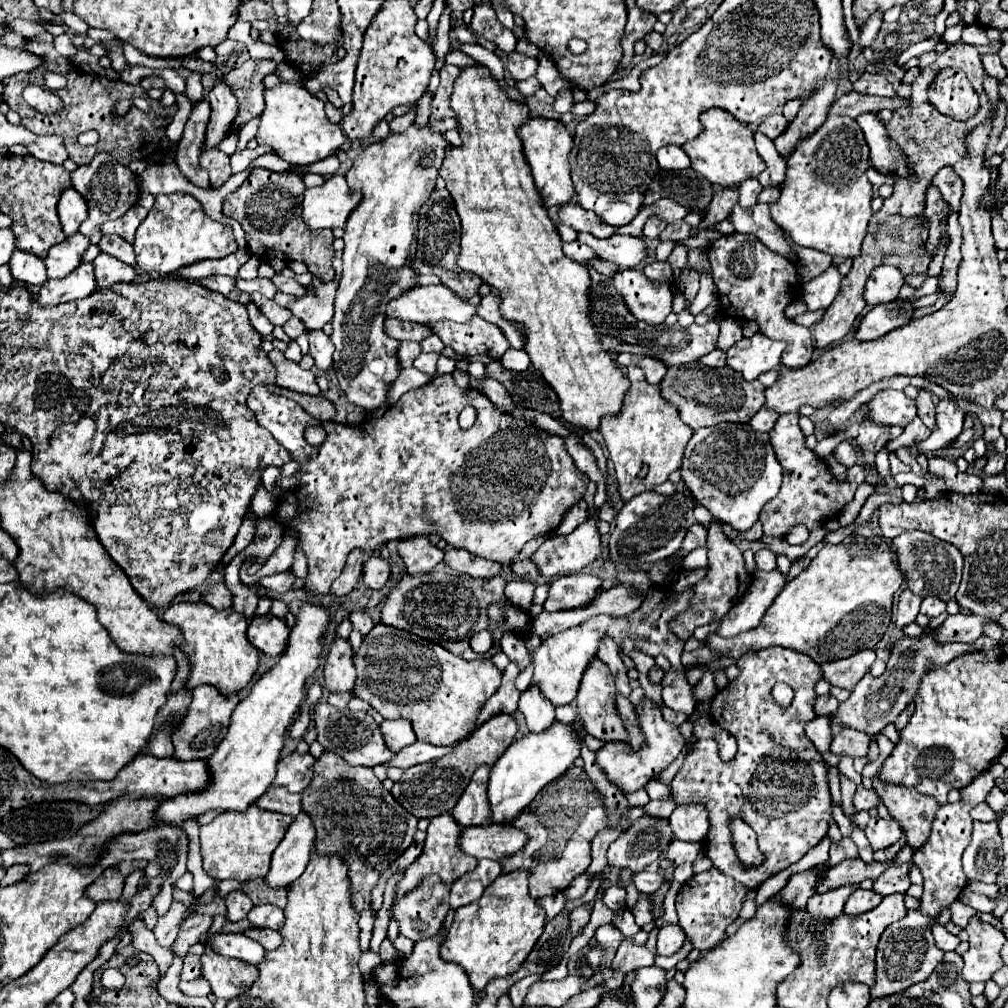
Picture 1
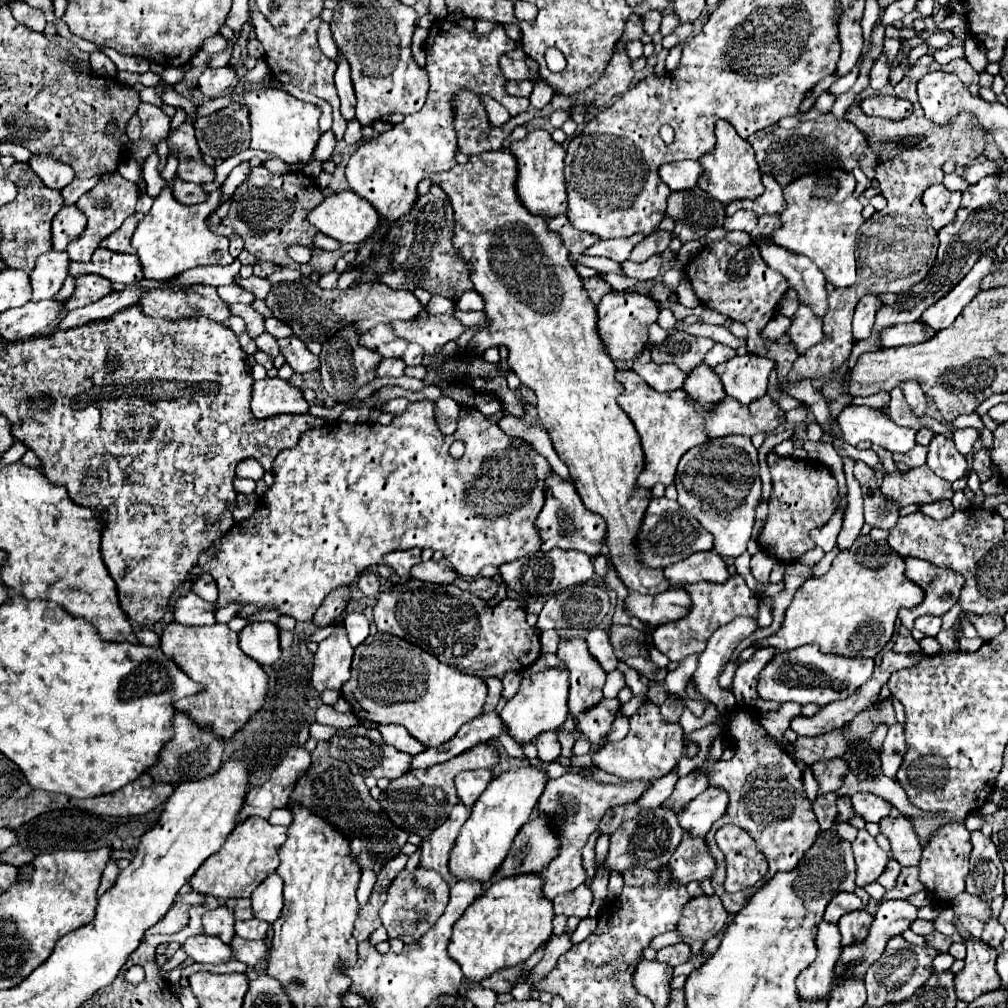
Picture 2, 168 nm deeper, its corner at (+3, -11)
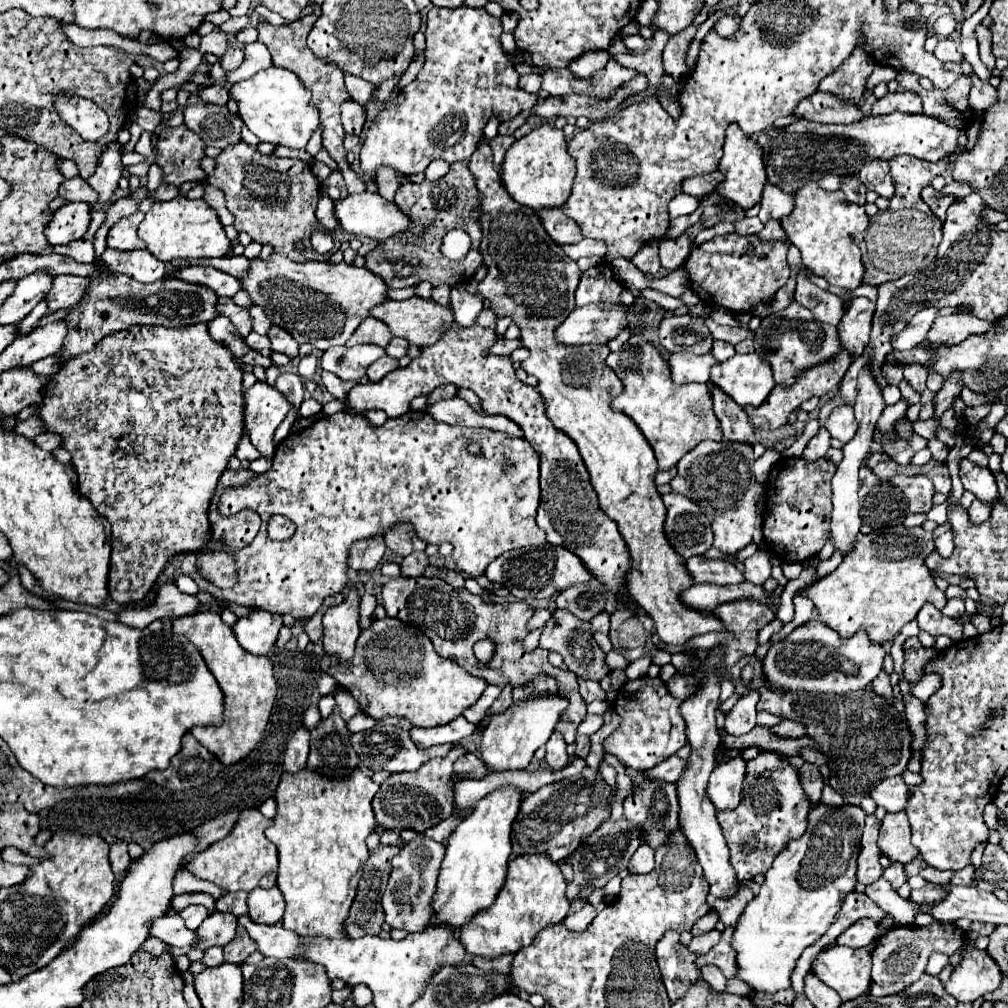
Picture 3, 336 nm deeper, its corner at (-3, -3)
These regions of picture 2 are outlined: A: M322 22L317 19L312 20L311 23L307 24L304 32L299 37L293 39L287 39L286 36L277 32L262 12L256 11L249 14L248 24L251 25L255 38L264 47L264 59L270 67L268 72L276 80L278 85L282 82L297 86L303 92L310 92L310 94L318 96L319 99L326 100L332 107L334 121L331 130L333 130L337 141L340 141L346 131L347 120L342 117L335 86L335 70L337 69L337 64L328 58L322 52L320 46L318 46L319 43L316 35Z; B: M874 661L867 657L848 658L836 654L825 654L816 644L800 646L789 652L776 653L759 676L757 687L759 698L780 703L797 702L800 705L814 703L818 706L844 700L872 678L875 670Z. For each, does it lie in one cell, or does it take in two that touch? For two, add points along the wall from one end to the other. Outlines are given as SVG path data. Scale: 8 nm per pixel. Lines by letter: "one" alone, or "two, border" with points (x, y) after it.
A: one
B: one

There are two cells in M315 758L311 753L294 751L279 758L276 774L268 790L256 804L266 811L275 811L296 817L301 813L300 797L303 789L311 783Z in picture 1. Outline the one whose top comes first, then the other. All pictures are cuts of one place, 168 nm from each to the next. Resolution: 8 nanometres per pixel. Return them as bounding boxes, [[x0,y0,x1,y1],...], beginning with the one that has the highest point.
[[268,751,315,793],[256,788,302,818]]

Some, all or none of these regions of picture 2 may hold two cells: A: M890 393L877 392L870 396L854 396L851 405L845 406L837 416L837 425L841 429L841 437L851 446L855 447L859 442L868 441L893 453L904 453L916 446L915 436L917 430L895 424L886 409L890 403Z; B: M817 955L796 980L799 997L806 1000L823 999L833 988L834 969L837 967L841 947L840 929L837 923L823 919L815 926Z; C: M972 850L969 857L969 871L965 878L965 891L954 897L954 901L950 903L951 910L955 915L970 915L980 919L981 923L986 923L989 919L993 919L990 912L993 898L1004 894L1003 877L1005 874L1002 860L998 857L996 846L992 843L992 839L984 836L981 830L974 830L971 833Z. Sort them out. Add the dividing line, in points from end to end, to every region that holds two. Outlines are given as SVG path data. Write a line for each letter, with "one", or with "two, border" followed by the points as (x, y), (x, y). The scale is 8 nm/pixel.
A: two, border (851, 404), (864, 404), (872, 407), (881, 407), (885, 410)
B: one
C: two, border (965, 891), (977, 896), (989, 903)

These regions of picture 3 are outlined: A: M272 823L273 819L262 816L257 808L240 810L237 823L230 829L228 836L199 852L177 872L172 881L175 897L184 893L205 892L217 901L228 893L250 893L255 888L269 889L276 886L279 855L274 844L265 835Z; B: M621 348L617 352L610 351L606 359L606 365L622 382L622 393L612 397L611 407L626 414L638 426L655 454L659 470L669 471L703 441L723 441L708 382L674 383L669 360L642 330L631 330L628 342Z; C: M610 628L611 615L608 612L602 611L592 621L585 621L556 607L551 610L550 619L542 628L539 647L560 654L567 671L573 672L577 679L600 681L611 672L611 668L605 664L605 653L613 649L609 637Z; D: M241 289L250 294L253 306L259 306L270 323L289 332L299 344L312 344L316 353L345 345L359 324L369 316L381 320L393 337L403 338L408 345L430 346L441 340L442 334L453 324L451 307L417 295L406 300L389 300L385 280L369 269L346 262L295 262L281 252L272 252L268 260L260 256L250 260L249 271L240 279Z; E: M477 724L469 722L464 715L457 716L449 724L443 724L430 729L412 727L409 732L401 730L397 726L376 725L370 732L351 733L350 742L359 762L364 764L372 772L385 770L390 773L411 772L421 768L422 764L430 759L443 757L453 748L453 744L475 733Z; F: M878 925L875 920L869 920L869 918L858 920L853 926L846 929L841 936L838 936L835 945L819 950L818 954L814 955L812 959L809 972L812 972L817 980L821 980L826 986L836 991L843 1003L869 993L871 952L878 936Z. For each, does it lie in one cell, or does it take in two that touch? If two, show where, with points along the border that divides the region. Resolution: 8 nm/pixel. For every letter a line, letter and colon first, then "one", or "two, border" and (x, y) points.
A: two, border (184, 868), (201, 879), (213, 882), (227, 893)
B: one
C: two, border (590, 621), (590, 635), (605, 652)
D: two, border (388, 298), (385, 302), (374, 306), (368, 312), (369, 315)
E: two, border (409, 731), (411, 739), (420, 748), (446, 743), (451, 745)
F: two, border (836, 943), (854, 948), (865, 947), (872, 942), (874, 943)

